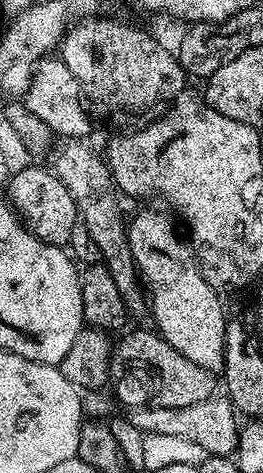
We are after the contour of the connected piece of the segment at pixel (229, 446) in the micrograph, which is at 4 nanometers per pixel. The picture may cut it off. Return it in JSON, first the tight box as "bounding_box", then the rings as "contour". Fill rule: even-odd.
{"bounding_box":[129,396,239,456],"contour":[[[214,396],[199,404],[187,404],[187,408],[155,408],[143,406],[132,411],[129,422],[142,435],[161,433],[168,436],[179,436],[191,440],[206,450],[209,456],[229,456],[236,451],[239,439],[238,411],[225,396]]]}

